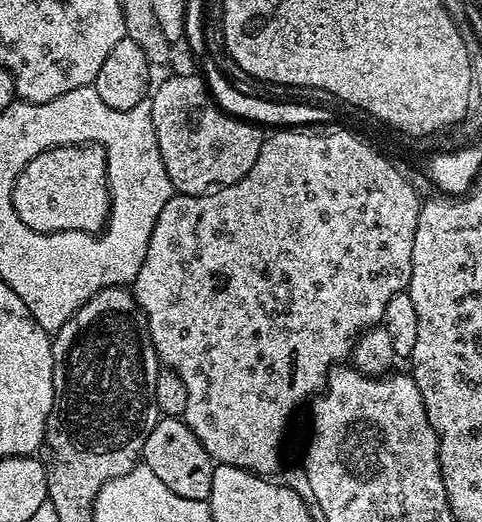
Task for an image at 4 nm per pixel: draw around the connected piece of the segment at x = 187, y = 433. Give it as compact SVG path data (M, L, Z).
M160 418L145 441L141 459L145 466L153 469L153 474L165 484L165 489L173 489L177 497L204 501L209 499L216 464L209 457L209 453L205 453L201 441L197 441L193 429L189 429L189 425L184 423L182 418Z

